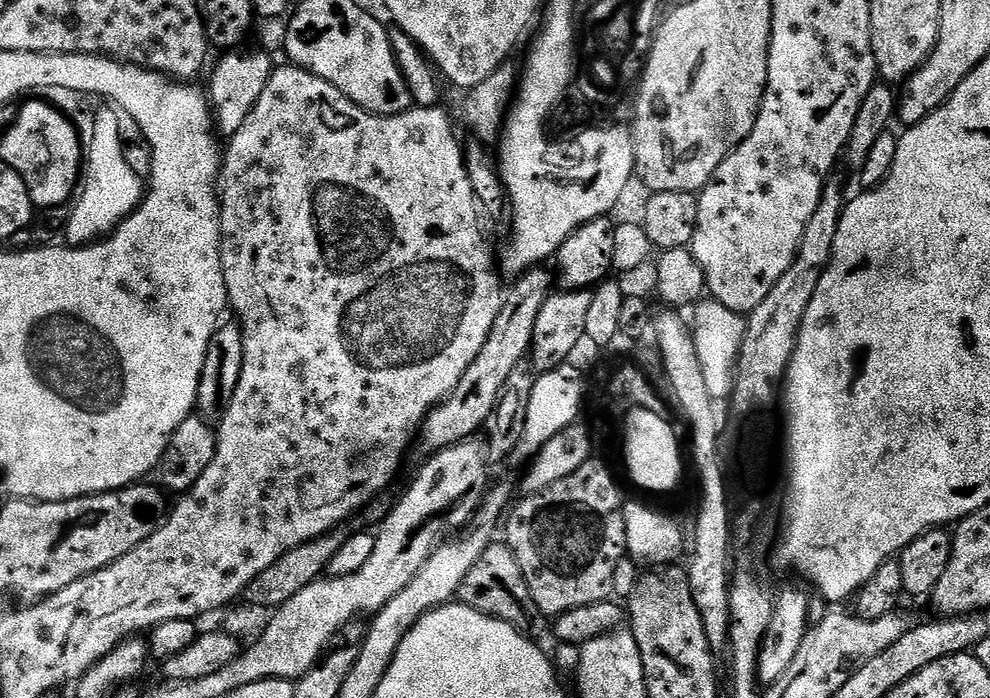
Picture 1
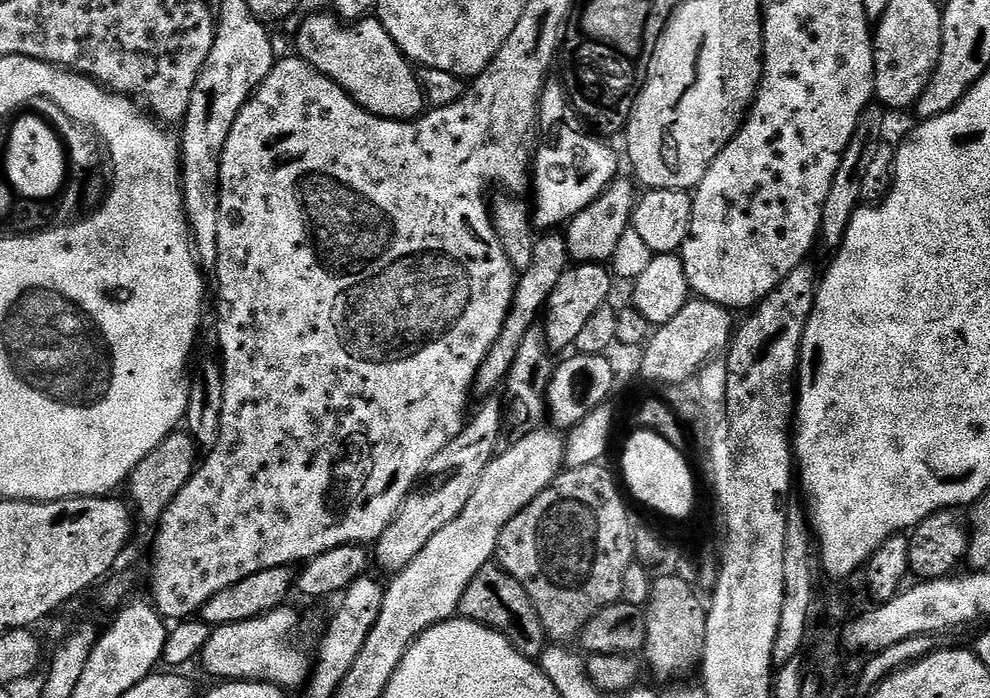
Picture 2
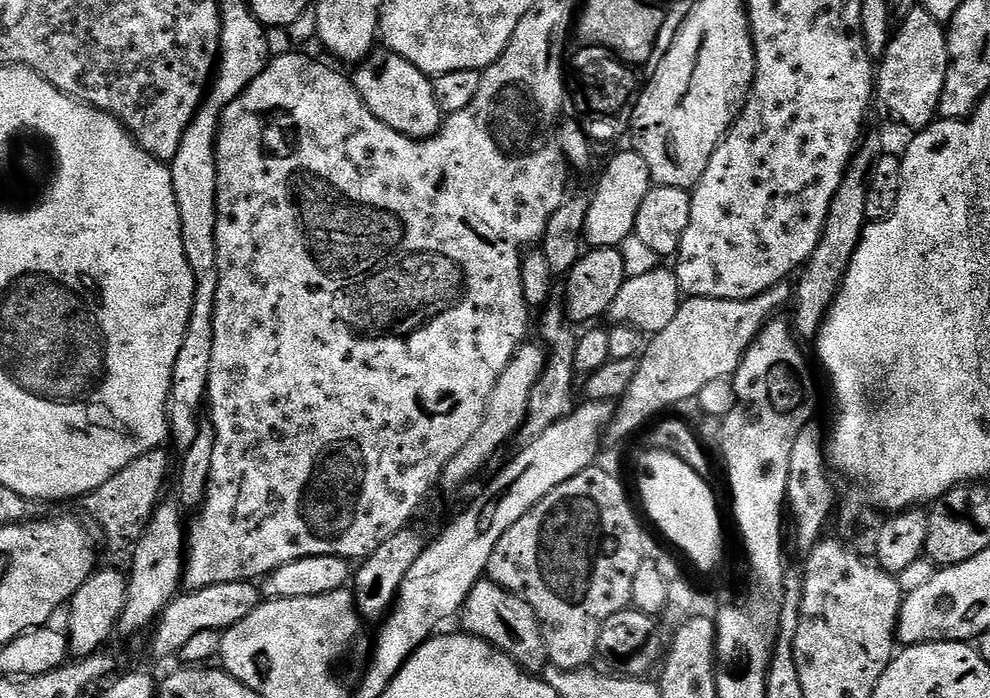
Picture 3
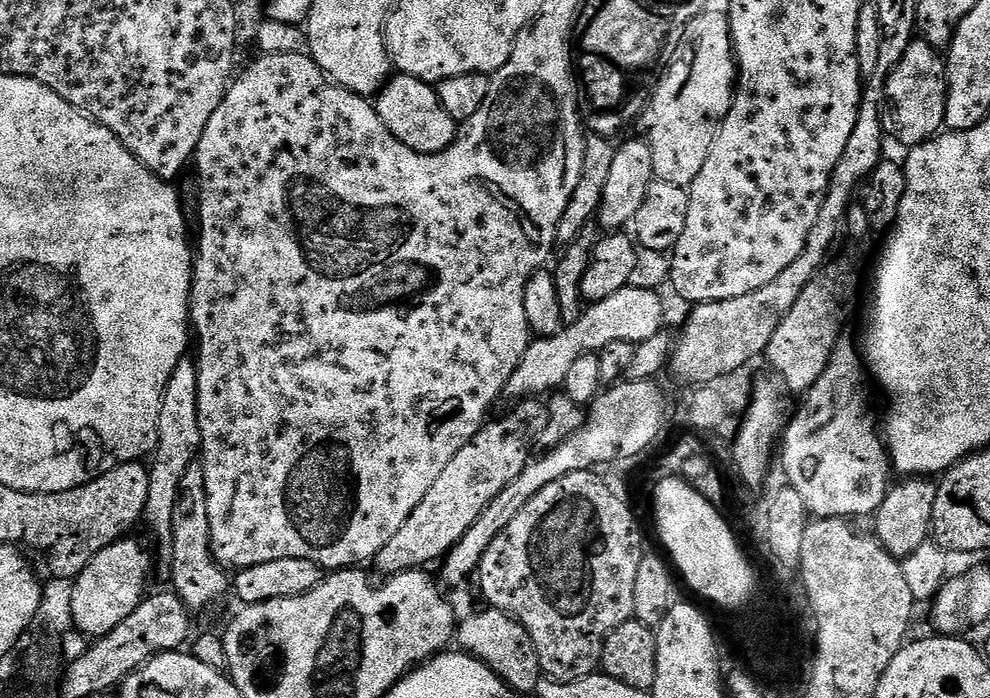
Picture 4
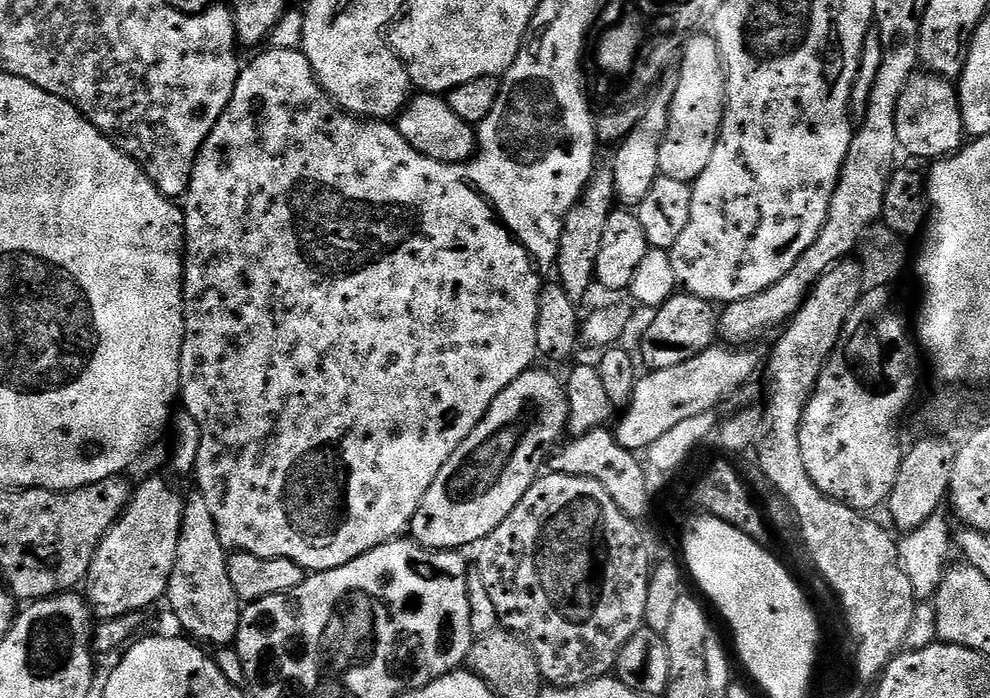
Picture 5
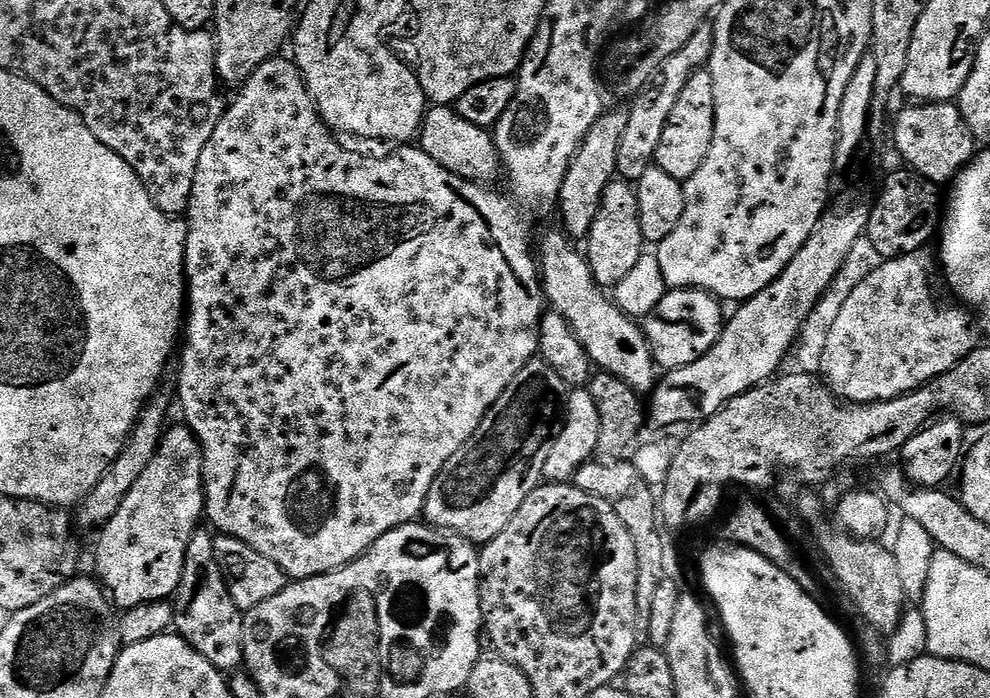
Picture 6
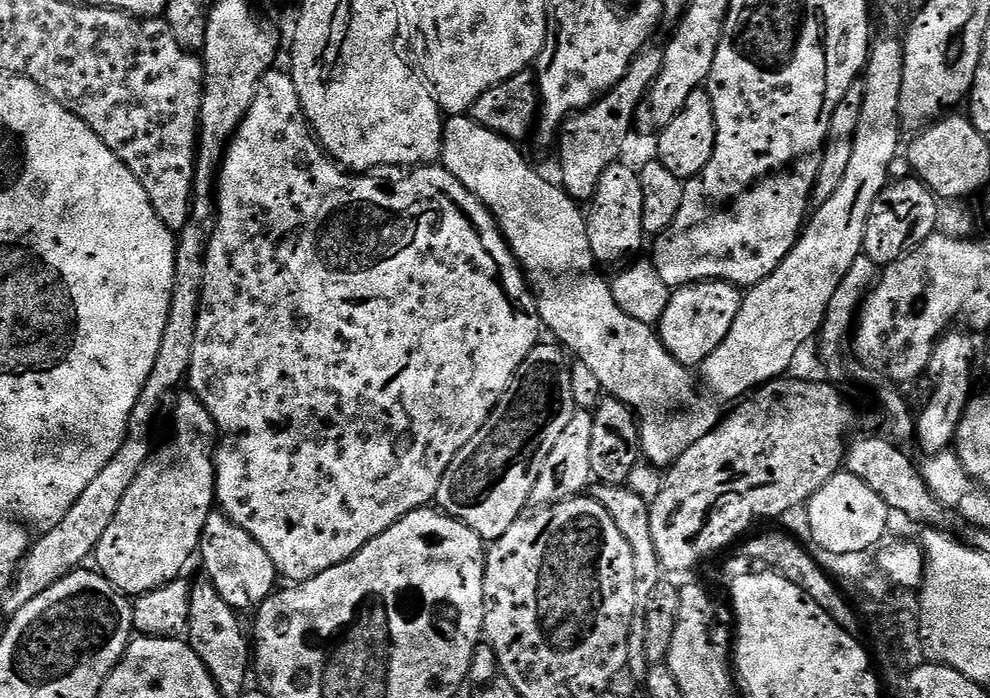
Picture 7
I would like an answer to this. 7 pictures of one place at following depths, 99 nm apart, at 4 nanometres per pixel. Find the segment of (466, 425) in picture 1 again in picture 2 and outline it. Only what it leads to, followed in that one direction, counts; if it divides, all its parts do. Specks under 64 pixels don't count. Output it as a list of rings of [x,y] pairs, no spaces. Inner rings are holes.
[[[545,231],[537,239],[534,246],[534,262],[525,272],[519,273],[512,305],[508,311],[506,322],[502,326],[502,334],[498,334],[490,354],[482,362],[482,366],[476,375],[475,391],[481,392],[481,397],[491,397],[495,393],[492,391],[496,387],[497,391],[507,381],[508,371],[512,369],[512,363],[518,354],[518,346],[522,346],[522,338],[526,338],[528,331],[541,319],[550,294],[554,294],[554,286],[558,286],[558,278],[562,278],[562,274],[569,267],[570,257],[567,239],[559,231]]]

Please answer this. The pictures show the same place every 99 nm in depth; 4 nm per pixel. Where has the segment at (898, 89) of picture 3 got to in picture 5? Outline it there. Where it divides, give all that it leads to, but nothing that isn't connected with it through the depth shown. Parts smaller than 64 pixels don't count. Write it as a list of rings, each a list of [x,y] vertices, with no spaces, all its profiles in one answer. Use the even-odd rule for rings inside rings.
[[[927,70],[917,71],[909,77],[902,96],[898,98],[896,133],[900,148],[920,160],[935,162],[959,152],[965,143],[966,133],[957,85],[951,79],[934,76]]]

